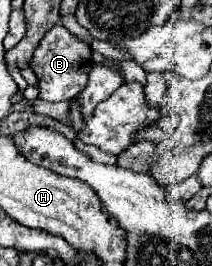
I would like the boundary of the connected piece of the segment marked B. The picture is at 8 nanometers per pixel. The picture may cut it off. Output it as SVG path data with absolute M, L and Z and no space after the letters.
M56 24L46 36L40 40L32 66L36 76L40 78L40 98L46 102L60 102L60 100L74 100L76 94L80 94L88 82L88 72L94 66L92 62L92 48L82 38L70 34L62 24Z

